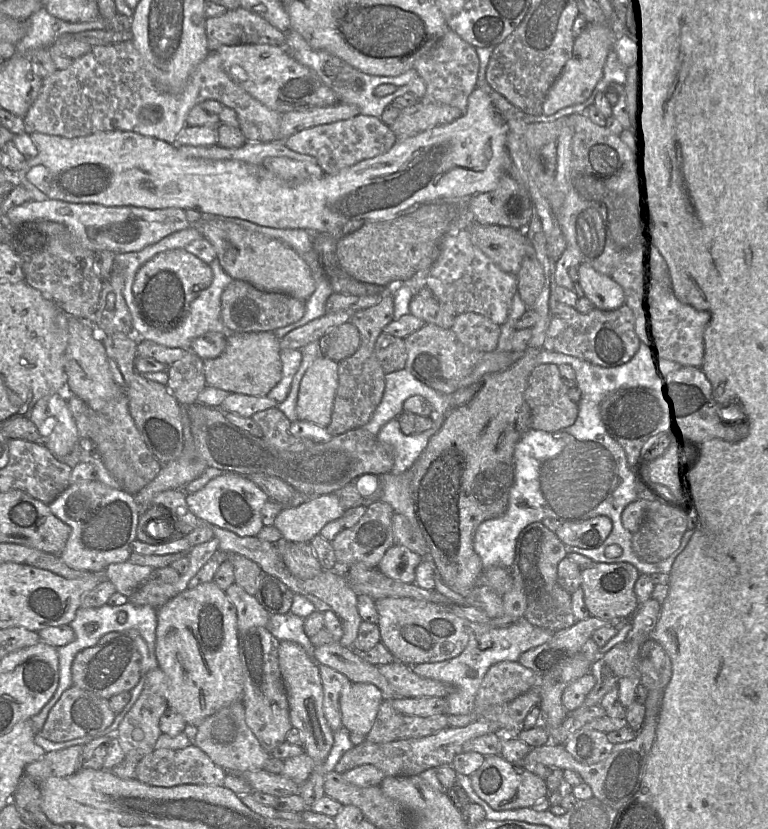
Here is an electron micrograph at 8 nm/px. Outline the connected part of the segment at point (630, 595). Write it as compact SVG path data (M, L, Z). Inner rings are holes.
M595 563L593 567L581 572L581 588L584 602L591 617L611 622L618 619L630 619L638 608L634 586L640 574L629 563Z

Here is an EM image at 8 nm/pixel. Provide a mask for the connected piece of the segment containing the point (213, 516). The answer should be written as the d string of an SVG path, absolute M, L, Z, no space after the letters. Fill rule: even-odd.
M232 472L211 479L202 489L186 496L190 511L199 519L238 536L257 536L263 528L261 509L269 497L247 476Z

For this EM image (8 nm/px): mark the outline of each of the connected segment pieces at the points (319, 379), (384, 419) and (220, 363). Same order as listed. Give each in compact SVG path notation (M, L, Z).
M320 355L306 370L301 379L296 403L297 419L326 428L331 419L337 385L338 363Z
M405 368L385 374L385 388L381 402L374 411L371 419L363 427L374 436L391 419L397 419L403 413L403 403L409 397L420 395L432 407L433 414L440 420L441 406L450 405L451 395L443 394L426 386L417 380Z
M274 332L233 333L226 339L226 348L219 357L204 360L206 384L229 393L266 396L282 375L279 340Z

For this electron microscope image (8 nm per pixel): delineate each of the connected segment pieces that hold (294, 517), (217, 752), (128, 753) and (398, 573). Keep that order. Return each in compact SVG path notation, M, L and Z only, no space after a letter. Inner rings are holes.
M335 493L313 497L297 507L283 507L274 526L289 542L310 543L328 523L345 512Z
M236 701L207 717L199 726L195 744L227 773L244 773L262 770L270 755L261 747L258 739L245 721L245 707Z
M160 667L150 670L145 675L144 687L139 698L125 715L116 731L116 736L125 753L125 757L141 760L155 750L156 741L162 734L159 727L160 718L168 708L167 687L167 676Z
M394 544L380 560L377 570L391 579L414 584L415 571L422 559L407 547Z

